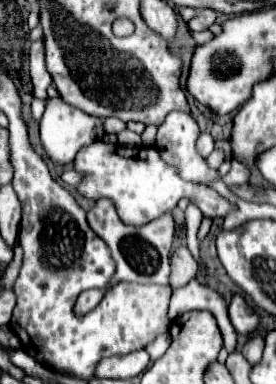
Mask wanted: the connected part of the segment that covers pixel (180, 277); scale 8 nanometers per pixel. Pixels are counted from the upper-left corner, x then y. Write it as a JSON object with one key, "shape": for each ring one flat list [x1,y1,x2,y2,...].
{"shape":[[178,247,170,259,172,271,170,271,170,287,178,289,188,285,196,273,198,273,198,265,194,261,194,257,190,255,188,247]]}

